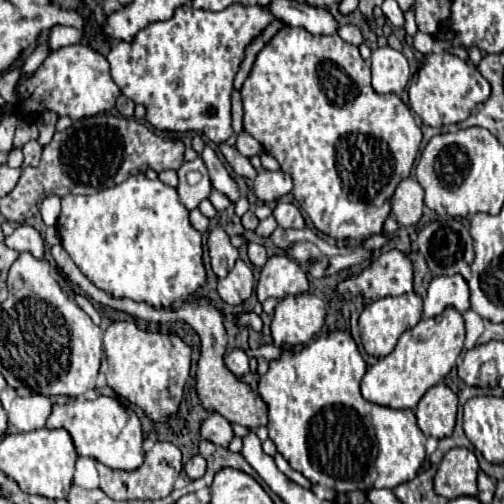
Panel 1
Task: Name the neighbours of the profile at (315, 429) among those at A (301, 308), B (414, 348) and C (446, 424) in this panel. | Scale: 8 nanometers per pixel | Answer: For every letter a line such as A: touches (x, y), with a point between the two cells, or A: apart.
A: touches (304, 344)
B: touches (377, 403)
C: touches (418, 424)

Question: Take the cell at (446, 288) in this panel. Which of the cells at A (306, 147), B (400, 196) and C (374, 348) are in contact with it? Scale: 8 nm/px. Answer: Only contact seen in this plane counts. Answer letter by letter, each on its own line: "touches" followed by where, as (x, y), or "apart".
A: apart
B: apart
C: touches (422, 307)

